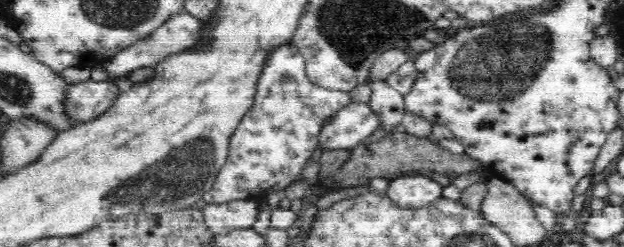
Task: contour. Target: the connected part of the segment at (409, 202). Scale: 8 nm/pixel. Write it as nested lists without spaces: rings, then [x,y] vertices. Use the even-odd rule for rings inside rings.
[[[412,174],[391,181],[385,195],[403,208],[419,208],[441,198],[442,188],[428,176]]]

